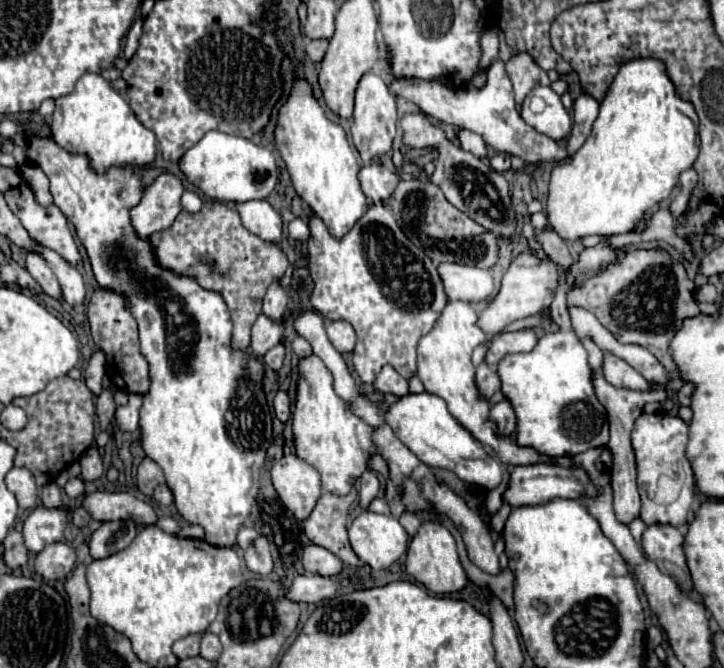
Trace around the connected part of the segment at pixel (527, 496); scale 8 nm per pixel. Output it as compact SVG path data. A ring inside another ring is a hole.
M532 464L532 466L516 466L510 470L510 482L506 492L502 494L502 500L516 506L532 506L532 504L546 504L554 498L584 498L584 496L596 496L596 488L590 484L588 474L580 468L562 468L558 464Z

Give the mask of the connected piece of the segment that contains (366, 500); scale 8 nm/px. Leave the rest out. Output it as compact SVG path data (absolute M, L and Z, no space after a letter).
M366 470L362 476L360 476L360 480L358 480L358 484L360 484L360 506L368 506L376 496L378 496L378 492L380 492L380 482L378 482L378 478L376 478L376 474L372 472L372 470Z

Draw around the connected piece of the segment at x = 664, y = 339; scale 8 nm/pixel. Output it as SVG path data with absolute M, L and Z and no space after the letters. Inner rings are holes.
M634 250L622 254L620 262L610 264L600 276L588 280L582 288L572 288L568 294L568 306L580 306L590 310L600 320L600 324L616 336L618 342L638 344L650 350L650 354L660 360L660 364L672 378L672 382L668 382L672 390L676 364L668 354L668 344L686 316L700 314L692 292L694 282L688 278L686 268L678 260L674 260L666 250ZM596 286L606 288L606 298L600 306L592 306L588 302L588 294Z

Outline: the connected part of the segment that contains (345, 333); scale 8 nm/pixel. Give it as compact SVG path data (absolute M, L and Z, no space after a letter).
M344 320L330 322L326 326L326 332L328 332L328 338L330 338L332 346L340 354L346 354L346 352L354 350L354 346L356 346L356 332L354 332L354 328L348 322L344 322Z

